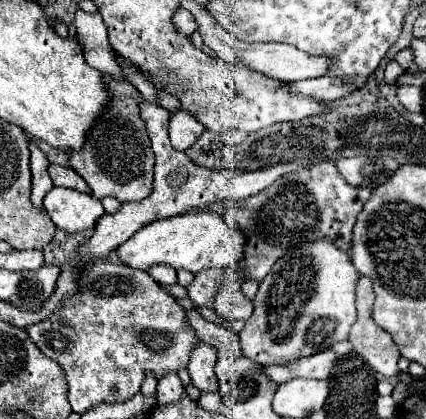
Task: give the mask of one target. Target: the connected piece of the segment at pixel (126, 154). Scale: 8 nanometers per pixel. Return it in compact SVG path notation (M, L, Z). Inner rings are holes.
M104 76L104 80L112 92L112 102L108 112L104 112L98 124L90 130L84 148L70 152L70 166L86 180L94 198L114 196L120 202L138 202L150 196L154 176L154 152L140 118L138 92L130 84L116 82L110 76Z

